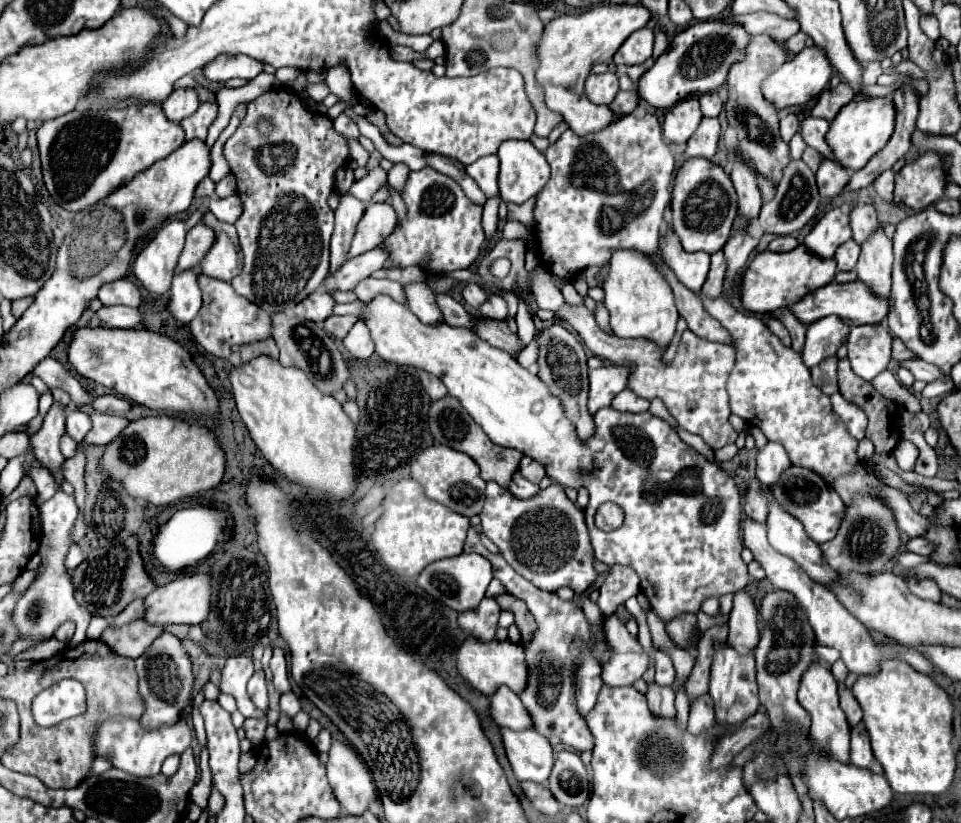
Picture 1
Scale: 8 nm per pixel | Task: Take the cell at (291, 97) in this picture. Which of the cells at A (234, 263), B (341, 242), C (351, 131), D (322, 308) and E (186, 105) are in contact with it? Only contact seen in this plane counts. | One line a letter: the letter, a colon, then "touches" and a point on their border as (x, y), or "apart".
A: touches (241, 253)
B: touches (329, 243)
C: touches (339, 133)
D: touches (305, 297)
E: apart

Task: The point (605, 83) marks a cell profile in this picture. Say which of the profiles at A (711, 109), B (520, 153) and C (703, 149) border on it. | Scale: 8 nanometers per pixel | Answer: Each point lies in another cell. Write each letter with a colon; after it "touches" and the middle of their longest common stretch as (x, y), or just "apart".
A: apart
B: apart
C: apart

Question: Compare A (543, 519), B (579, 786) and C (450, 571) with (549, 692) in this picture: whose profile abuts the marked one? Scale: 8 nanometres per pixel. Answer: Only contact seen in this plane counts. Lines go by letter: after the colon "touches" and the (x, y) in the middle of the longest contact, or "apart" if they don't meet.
A: touches (523, 576)
B: touches (572, 750)
C: touches (484, 557)

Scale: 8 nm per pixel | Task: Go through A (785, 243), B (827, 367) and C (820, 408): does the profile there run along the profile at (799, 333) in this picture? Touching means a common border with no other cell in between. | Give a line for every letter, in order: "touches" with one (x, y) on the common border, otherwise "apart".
A: apart
B: apart
C: touches (795, 350)

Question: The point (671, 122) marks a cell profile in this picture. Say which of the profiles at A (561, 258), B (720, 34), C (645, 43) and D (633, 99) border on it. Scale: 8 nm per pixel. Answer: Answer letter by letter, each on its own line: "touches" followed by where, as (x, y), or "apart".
A: touches (662, 134)
B: touches (680, 101)
C: apart
D: apart

